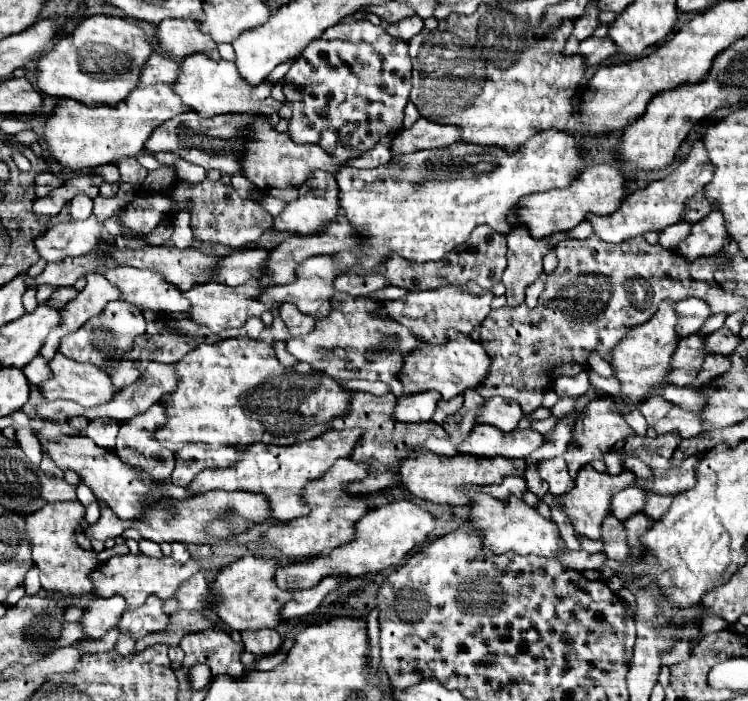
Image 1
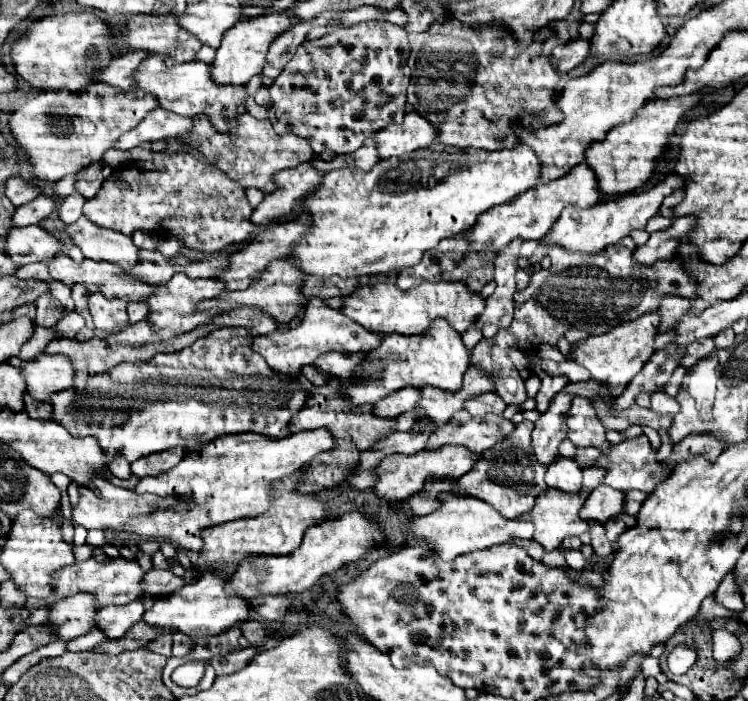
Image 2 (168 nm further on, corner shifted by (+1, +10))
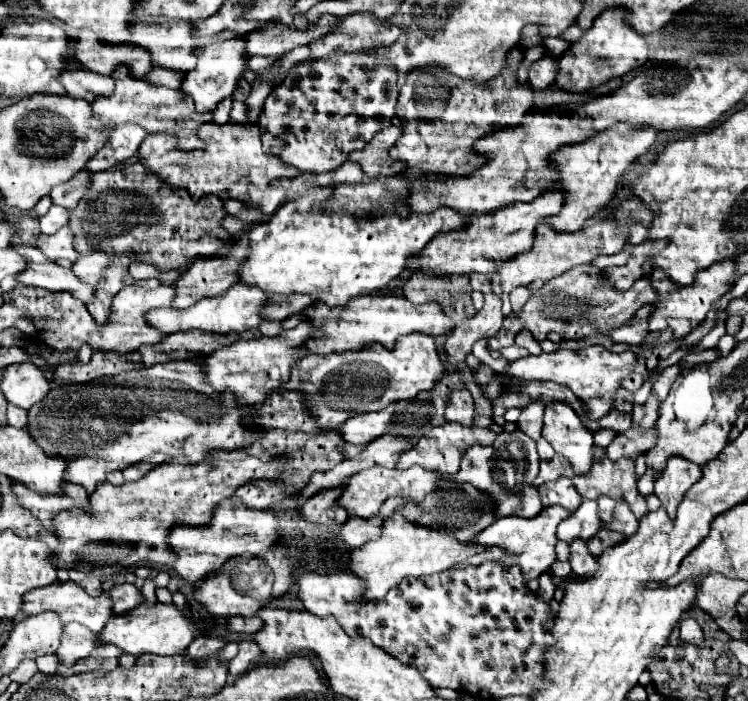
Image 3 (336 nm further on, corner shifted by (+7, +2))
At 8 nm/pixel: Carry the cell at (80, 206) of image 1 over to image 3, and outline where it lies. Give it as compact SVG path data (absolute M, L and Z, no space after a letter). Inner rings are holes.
M50 206L50 210L40 218L40 232L56 234L66 224L68 224L68 210L62 206Z

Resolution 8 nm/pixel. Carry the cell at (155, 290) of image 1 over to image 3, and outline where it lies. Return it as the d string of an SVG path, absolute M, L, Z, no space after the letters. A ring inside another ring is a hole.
M20 246L20 254L24 254L26 258L26 268L16 276L18 284L28 286L32 284L32 288L44 288L48 292L74 292L74 296L82 302L90 302L94 296L94 288L90 284L80 282L72 270L58 266L52 260L34 260L32 248L28 246Z

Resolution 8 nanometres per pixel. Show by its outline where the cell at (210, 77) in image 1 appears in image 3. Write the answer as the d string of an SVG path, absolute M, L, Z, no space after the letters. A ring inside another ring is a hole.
M116 68L112 76L116 78L116 88L110 96L96 96L96 100L92 102L90 128L106 130L120 122L134 120L148 134L164 132L176 136L180 150L204 148L204 142L198 138L198 128L204 122L212 122L212 114L194 112L194 104L190 104L190 100L186 100L186 96L182 96L182 92L178 90L170 90L166 86L150 86L134 76L126 76L126 68Z

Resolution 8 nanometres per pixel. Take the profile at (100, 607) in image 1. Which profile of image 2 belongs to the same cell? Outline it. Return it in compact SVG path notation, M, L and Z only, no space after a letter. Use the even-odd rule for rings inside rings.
M82 592L52 604L48 622L54 628L58 628L56 632L58 638L72 640L96 628L96 622L94 622L96 612L98 612L96 596Z

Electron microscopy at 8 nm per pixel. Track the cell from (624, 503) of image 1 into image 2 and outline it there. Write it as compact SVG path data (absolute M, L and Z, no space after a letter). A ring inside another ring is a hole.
M600 484L600 488L590 492L590 496L584 504L584 518L606 522L624 512L624 500L626 500L626 494L622 490Z

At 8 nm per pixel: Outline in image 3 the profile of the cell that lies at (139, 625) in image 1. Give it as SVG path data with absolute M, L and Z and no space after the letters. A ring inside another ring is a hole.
M66 624L62 632L60 646L56 650L56 656L62 664L72 666L76 660L86 658L94 648L98 648L98 640L94 640L94 632L90 632L82 624Z

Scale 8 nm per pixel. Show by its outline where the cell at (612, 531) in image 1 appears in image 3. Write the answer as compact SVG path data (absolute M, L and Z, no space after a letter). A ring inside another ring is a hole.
M574 540L574 544L570 544L570 566L572 566L572 574L576 574L578 578L588 578L594 574L594 568L598 568L598 562L594 556L590 556L590 552L586 550L586 544L580 544L580 540Z

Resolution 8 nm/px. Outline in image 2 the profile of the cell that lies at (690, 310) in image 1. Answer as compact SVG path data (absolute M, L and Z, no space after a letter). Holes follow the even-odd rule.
M664 296L662 304L660 304L660 314L662 314L662 332L668 332L676 326L676 322L690 310L690 300L684 298L684 296Z

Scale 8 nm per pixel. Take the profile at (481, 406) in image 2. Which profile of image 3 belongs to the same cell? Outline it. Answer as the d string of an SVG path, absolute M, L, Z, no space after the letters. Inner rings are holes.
M454 388L446 400L446 422L458 422L462 426L470 426L474 418L474 400L466 388Z

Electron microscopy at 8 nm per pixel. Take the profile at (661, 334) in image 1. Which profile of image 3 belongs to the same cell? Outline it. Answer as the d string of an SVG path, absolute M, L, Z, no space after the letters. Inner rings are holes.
M596 344L582 348L582 350L560 348L552 354L542 352L538 356L526 356L526 358L510 362L508 368L502 374L498 374L498 378L492 378L480 390L488 400L494 400L504 392L518 392L524 382L546 382L546 380L550 380L550 382L556 382L560 386L570 388L576 394L576 398L584 404L588 418L600 420L602 416L606 416L610 412L612 394L620 388L620 380L634 370L634 364L636 364L636 356L630 350L616 354L616 352L610 352L604 346L596 346Z

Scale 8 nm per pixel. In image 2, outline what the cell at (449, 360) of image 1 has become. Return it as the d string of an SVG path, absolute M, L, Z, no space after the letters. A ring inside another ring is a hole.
M436 320L430 324L430 328L424 334L418 336L402 336L402 334L388 334L384 337L382 346L368 352L366 356L342 356L338 352L328 352L324 356L320 356L320 360L316 360L314 366L318 366L320 370L338 376L342 382L348 382L348 370L356 370L356 366L360 366L360 372L364 376L364 360L368 364L374 364L378 368L378 378L356 378L354 382L348 384L348 388L344 388L344 392L348 394L348 398L354 404L374 404L378 400L382 400L384 396L388 396L390 392L402 390L404 386L436 386L442 390L450 390L456 392L462 388L462 378L468 370L468 356L470 350L464 346L462 342L462 334L456 332L446 320ZM336 358L336 360L334 360ZM380 364L382 364L382 376L380 376ZM358 380L358 382L356 382Z

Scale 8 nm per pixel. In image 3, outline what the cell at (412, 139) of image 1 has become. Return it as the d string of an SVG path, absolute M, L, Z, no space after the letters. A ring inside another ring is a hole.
M366 146L362 150L354 150L350 152L348 156L352 162L358 162L362 172L368 174L370 178L376 178L376 176L394 176L398 172L402 172L406 166L398 160L390 160L388 156L388 150L380 150L380 148L374 148L374 146Z

